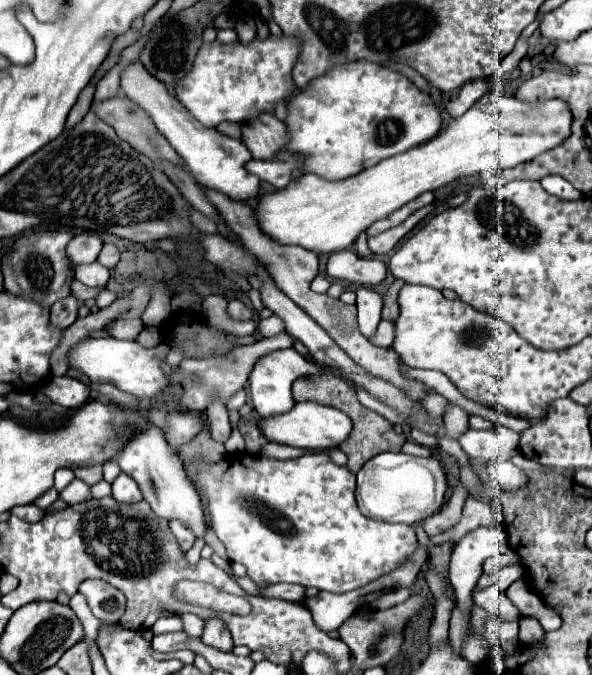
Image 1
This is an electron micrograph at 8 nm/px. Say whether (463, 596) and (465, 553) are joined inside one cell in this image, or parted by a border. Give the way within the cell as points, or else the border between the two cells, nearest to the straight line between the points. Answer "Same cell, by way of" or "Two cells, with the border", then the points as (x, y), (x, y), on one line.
Same cell, by way of (469, 575)

